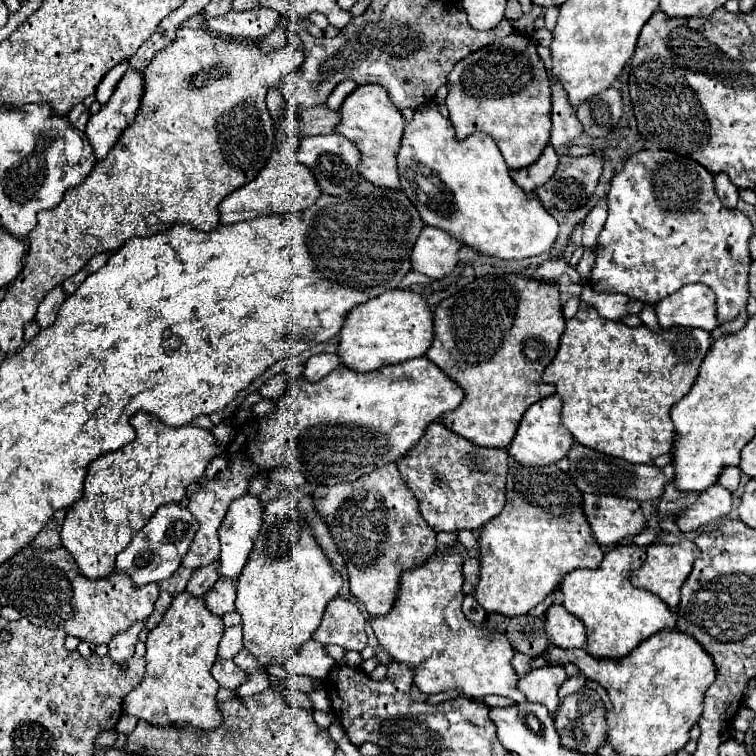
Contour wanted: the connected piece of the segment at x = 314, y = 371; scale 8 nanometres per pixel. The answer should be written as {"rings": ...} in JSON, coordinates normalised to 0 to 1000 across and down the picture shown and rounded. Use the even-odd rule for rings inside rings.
{"rings":[[[426,466],[413,471],[405,479],[405,489],[402,489],[402,500],[410,505],[421,505],[423,500],[429,500],[431,495],[437,495],[442,487],[447,487],[452,481],[447,466]]]}

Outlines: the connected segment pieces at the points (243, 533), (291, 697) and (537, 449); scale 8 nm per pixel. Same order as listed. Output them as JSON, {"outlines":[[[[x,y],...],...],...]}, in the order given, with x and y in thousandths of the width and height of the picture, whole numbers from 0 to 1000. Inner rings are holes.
{"outlines":[[[[333,653],[315,659],[302,672],[291,696],[294,730],[288,735],[288,759],[302,767],[315,767],[336,725],[336,714],[347,696],[347,669]]],[[[378,915],[378,929],[384,929],[386,934],[402,934],[402,937],[413,937],[405,915]]],[[[735,521],[728,524],[725,529],[712,529],[709,534],[704,534],[688,556],[683,577],[672,590],[672,603],[690,616],[720,616],[743,608],[751,598],[751,590],[759,585],[759,579],[743,563],[741,545],[743,545],[743,529]]]]}

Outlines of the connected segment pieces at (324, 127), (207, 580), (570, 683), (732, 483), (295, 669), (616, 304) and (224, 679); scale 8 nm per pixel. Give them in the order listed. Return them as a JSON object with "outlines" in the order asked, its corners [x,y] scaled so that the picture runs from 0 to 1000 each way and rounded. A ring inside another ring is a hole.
{"outlines":[[[[431,135],[394,146],[394,183],[405,183],[413,177],[439,177],[444,175],[444,167],[450,164],[450,146],[434,143]]],[[[280,743],[278,749],[270,749],[270,751],[259,751],[249,775],[246,775],[246,783],[259,788],[259,791],[270,791],[272,783],[283,775],[283,770],[288,765],[291,762],[286,759],[286,743]]],[[[762,892],[762,894],[751,897],[751,899],[746,902],[746,907],[743,907],[741,913],[738,913],[738,921],[741,921],[741,929],[746,929],[746,923],[749,923],[749,921],[754,921],[757,915],[762,915],[762,913],[772,910],[772,902],[775,902],[772,892]]],[[[974,616],[974,619],[958,619],[955,622],[955,627],[952,627],[952,632],[950,632],[950,640],[955,640],[955,643],[960,643],[966,651],[974,651],[974,646],[976,646],[976,640],[979,640],[979,619]]],[[[407,847],[397,862],[392,862],[392,868],[386,868],[376,881],[384,892],[392,894],[415,894],[415,897],[431,897],[434,894],[434,884],[442,884],[444,873],[431,862],[431,854],[418,849],[418,847]]],[[[772,378],[767,397],[783,402],[794,418],[804,423],[820,423],[831,415],[847,415],[849,402],[825,389],[794,389],[780,378]]],[[[291,870],[280,881],[280,894],[294,910],[304,913],[312,913],[317,905],[328,899],[328,892],[317,881],[312,881],[307,873],[291,873]]]]}

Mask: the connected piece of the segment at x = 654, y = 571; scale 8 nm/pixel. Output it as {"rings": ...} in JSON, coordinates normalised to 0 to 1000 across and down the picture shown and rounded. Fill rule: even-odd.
{"rings":[[[905,717],[905,720],[860,720],[854,725],[854,741],[852,746],[836,759],[836,772],[844,778],[857,778],[868,788],[873,788],[886,804],[897,802],[899,794],[899,775],[915,757],[918,741],[926,735],[926,728],[918,717]]]}

